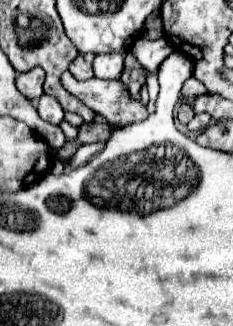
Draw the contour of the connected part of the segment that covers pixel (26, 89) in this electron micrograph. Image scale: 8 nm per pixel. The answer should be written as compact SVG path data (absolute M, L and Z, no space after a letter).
M33 67L31 71L25 71L25 73L17 75L17 89L25 97L35 101L43 95L43 79L45 79L45 71L41 67Z

